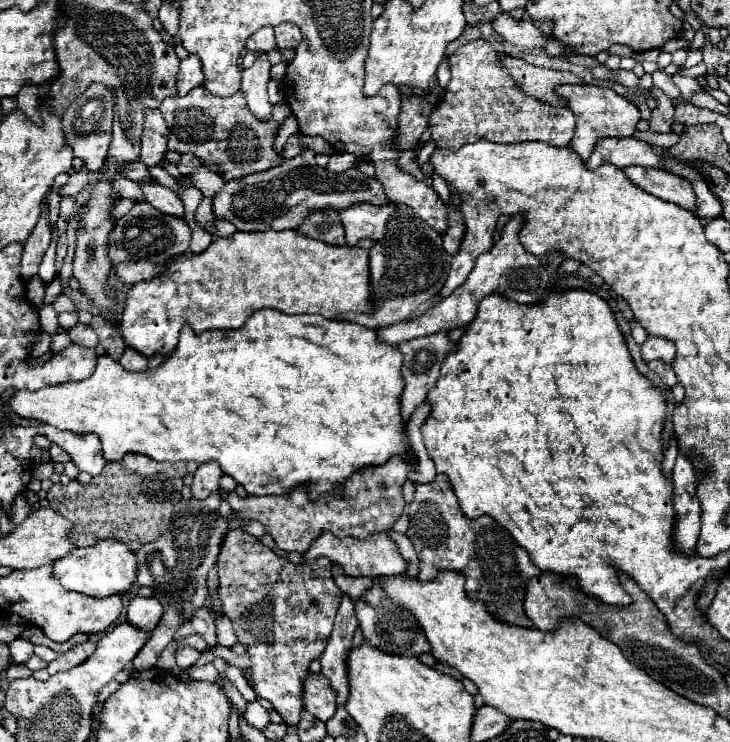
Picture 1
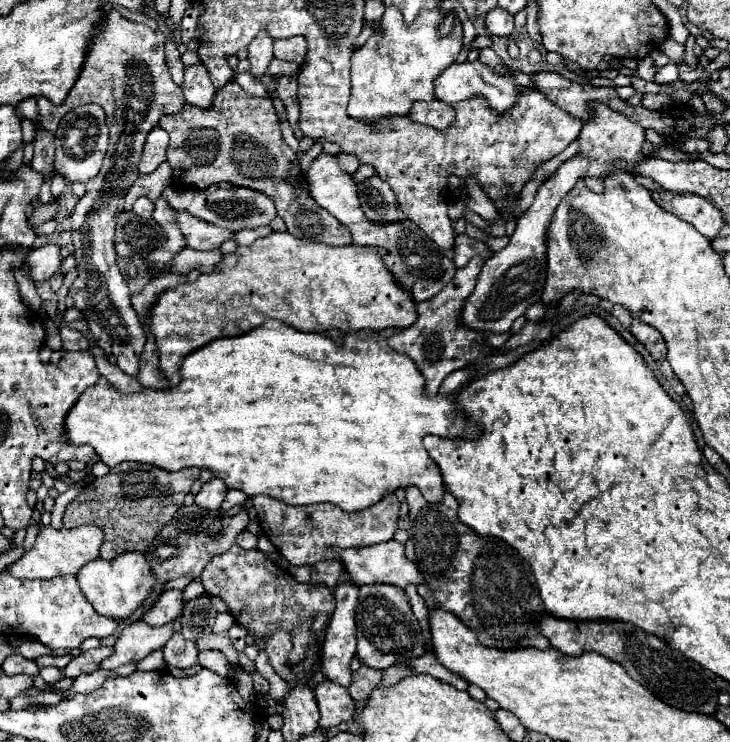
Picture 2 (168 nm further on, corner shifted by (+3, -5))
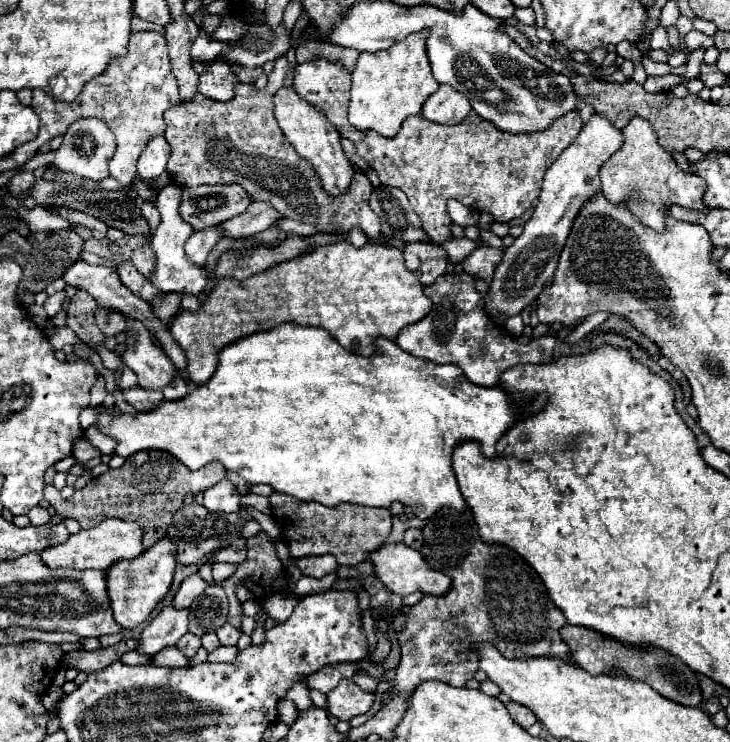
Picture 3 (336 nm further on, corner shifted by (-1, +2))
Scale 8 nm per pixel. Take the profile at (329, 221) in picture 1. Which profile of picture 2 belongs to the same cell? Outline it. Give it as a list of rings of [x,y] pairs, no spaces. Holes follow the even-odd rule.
[[[230,81],[224,89],[220,89],[216,93],[210,109],[202,109],[202,107],[186,103],[180,113],[164,115],[158,125],[170,135],[168,163],[172,167],[172,177],[174,177],[176,185],[204,189],[214,183],[226,181],[236,187],[248,187],[252,191],[260,191],[260,193],[268,195],[274,201],[276,215],[284,219],[288,233],[296,235],[298,239],[310,239],[310,241],[318,239],[318,241],[322,241],[326,245],[334,245],[334,247],[352,243],[350,231],[344,225],[340,225],[334,217],[324,215],[324,209],[314,209],[314,199],[310,197],[310,193],[306,189],[300,187],[300,177],[302,177],[300,161],[298,161],[296,153],[282,139],[278,117],[276,117],[270,97],[248,97],[246,91],[238,83]]]

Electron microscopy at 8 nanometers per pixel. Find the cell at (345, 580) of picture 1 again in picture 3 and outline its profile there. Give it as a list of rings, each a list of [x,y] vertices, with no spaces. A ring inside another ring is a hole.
[[[324,554],[324,556],[306,556],[306,558],[300,558],[296,564],[302,570],[302,574],[312,576],[312,578],[322,578],[326,574],[336,574],[336,570],[338,570],[336,558],[328,556],[328,554]]]

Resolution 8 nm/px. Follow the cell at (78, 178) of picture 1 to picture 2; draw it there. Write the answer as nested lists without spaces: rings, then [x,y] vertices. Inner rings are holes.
[[[54,201],[52,205],[36,205],[36,207],[34,207],[34,213],[28,217],[30,227],[38,227],[38,225],[42,225],[44,221],[54,219],[56,209],[58,209],[58,203],[56,203],[56,201]]]

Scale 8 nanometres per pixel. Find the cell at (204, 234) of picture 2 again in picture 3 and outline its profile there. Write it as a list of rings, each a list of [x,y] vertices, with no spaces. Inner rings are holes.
[[[252,202],[248,212],[240,214],[232,220],[226,220],[226,222],[218,224],[216,228],[228,238],[246,238],[246,236],[252,236],[256,232],[262,232],[262,230],[274,226],[274,222],[278,218],[280,216],[276,216],[276,212],[272,212],[272,208],[268,208],[268,204]]]

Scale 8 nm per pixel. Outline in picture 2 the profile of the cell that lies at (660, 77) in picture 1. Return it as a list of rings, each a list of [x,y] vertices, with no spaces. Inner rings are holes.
[[[670,61],[666,67],[656,71],[656,81],[658,83],[672,83],[678,79],[678,65],[674,61]]]

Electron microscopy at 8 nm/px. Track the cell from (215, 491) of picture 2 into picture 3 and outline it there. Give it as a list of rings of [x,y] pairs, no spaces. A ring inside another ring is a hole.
[[[222,480],[204,492],[204,506],[210,512],[238,512],[240,492],[232,482]]]

